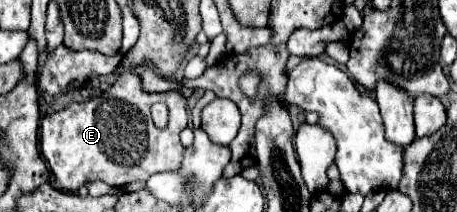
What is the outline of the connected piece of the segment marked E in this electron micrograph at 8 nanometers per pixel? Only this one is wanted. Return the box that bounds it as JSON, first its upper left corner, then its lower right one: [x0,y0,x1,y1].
[40,69,188,191]

